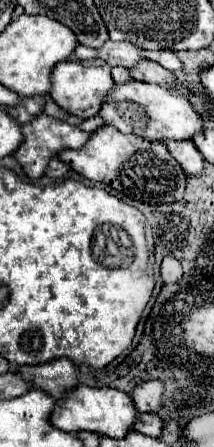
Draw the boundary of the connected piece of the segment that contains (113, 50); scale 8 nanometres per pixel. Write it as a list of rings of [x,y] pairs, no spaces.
[[[108,40],[104,46],[98,48],[98,54],[106,64],[124,66],[124,68],[136,66],[136,62],[146,60],[146,56],[142,52],[144,50],[132,42],[112,42],[112,40]]]

